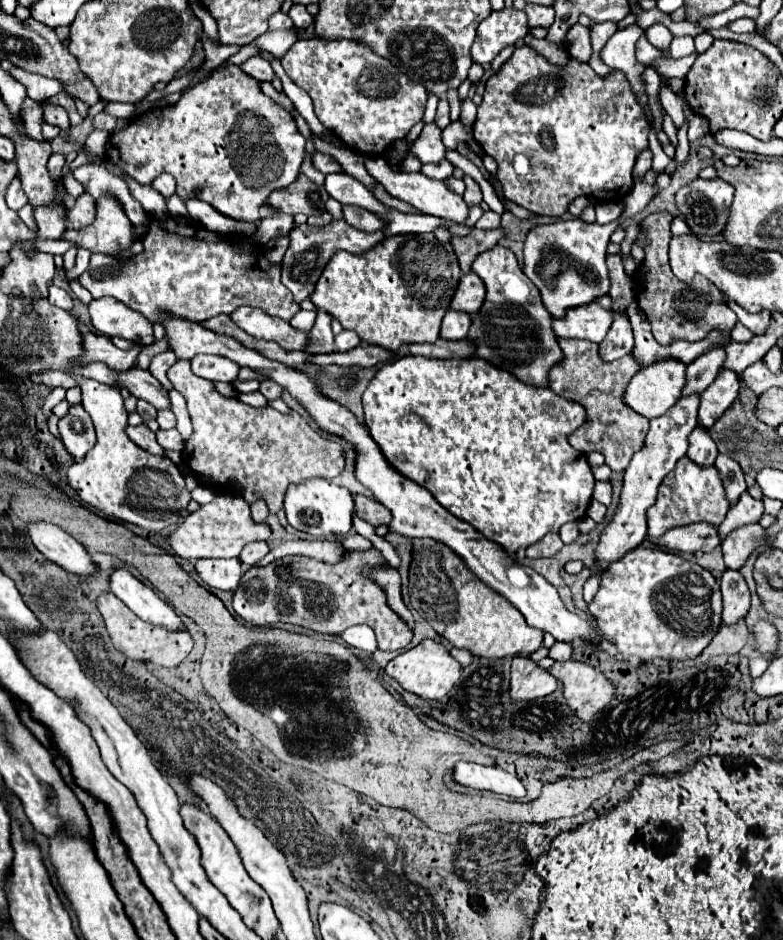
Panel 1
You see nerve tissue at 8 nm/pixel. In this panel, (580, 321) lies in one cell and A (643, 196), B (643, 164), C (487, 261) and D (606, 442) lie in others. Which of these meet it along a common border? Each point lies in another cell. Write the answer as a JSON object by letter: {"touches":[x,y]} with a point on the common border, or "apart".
{"A":{"touches":[573,308]},"B":"apart","C":{"touches":[553,328]},"D":{"touches":[579,338]}}

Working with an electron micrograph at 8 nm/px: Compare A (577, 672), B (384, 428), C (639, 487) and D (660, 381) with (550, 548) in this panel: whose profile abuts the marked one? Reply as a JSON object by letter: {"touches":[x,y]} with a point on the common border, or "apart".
{"A":"apart","B":{"touches":[542,538]},"C":"apart","D":"apart"}

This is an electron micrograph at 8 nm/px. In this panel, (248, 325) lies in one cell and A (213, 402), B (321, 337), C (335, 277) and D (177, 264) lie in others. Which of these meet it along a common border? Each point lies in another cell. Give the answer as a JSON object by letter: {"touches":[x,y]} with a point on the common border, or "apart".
{"A":"apart","B":{"touches":[306,340]},"C":"apart","D":{"touches":[262,310]}}

